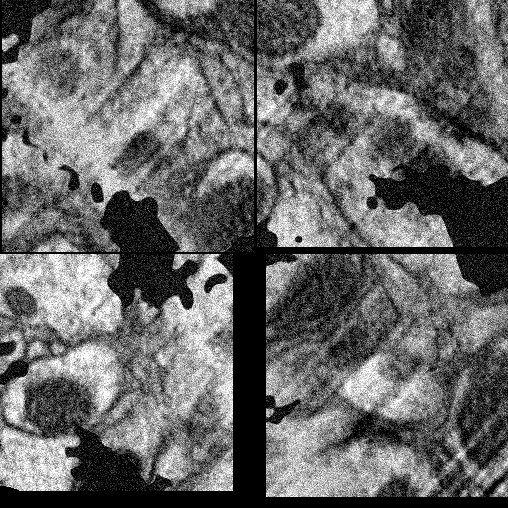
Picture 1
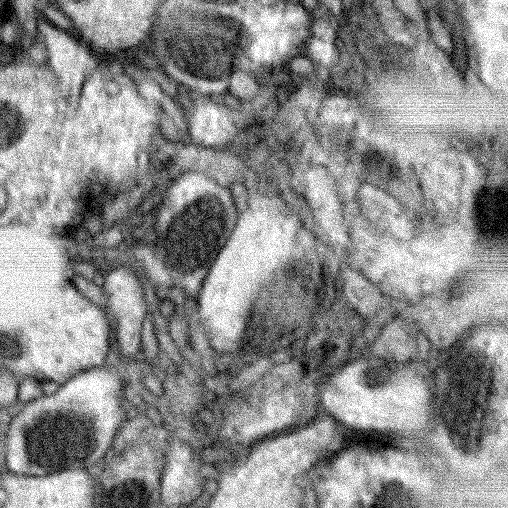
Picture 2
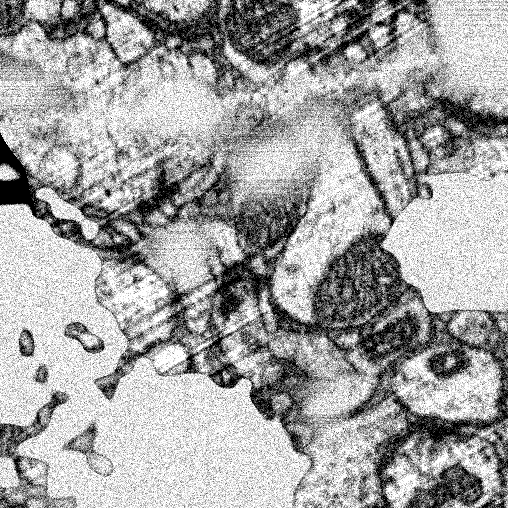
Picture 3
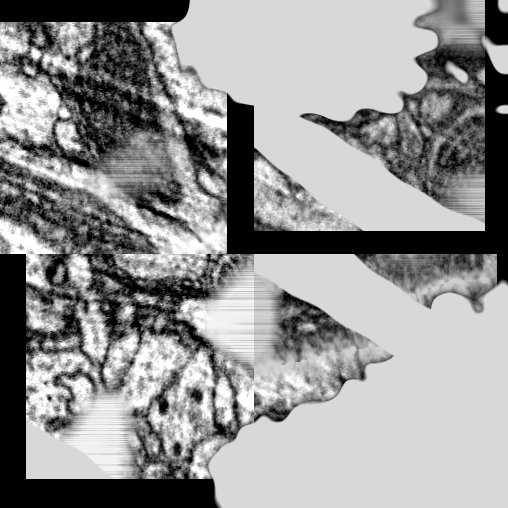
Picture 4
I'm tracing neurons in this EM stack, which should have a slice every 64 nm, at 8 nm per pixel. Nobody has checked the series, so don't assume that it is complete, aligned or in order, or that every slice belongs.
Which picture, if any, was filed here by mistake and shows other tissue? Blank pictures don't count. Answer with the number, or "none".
none

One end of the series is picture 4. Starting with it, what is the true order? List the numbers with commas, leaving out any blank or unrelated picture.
4, 1, 2, 3

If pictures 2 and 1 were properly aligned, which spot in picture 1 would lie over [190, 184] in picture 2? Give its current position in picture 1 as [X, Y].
[237, 160]

